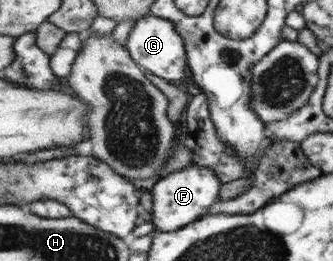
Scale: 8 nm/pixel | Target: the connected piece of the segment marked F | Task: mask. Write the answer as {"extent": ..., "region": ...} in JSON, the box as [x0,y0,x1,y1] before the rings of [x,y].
{"extent":[150,165,223,232],"region":[[[196,165],[161,177],[150,191],[153,197],[152,222],[159,231],[171,232],[198,221],[220,200],[223,184],[213,169]]]}

